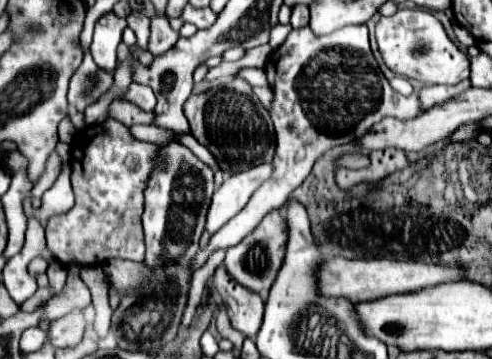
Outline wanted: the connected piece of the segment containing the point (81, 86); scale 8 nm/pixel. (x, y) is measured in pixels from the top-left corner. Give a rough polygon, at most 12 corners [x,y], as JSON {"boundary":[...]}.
{"boundary":[[90,52],[70,80],[68,104],[78,112],[114,84]]}

